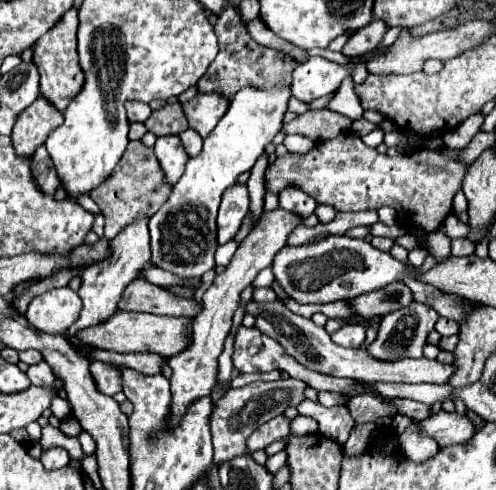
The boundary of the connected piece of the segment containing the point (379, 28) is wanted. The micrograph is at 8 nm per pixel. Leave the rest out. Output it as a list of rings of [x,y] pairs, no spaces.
[[[374,19],[370,25],[362,27],[360,31],[356,31],[348,43],[344,45],[342,53],[346,57],[358,57],[358,55],[366,55],[366,53],[372,53],[378,49],[384,33],[388,31],[388,25],[380,19]]]

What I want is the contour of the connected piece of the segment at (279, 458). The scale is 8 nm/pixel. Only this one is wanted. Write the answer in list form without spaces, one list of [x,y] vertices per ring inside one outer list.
[[[281,450],[280,452],[274,454],[269,457],[265,463],[266,469],[270,471],[272,474],[276,474],[278,470],[285,465],[287,459],[287,454],[285,450]]]

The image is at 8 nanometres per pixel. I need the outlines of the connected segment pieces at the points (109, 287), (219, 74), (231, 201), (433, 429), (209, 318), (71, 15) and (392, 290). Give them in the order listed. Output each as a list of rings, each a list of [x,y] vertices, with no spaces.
[[[136,219],[132,221],[130,225],[126,225],[112,241],[110,241],[110,253],[106,259],[98,261],[98,263],[92,263],[84,269],[82,273],[82,289],[78,291],[78,295],[82,297],[82,315],[76,319],[74,327],[70,327],[70,331],[66,331],[68,339],[78,347],[82,349],[82,355],[88,355],[88,347],[82,347],[74,335],[76,331],[84,329],[84,327],[90,327],[94,323],[102,323],[106,321],[110,315],[114,315],[116,311],[116,303],[122,295],[122,291],[126,289],[126,285],[130,281],[134,281],[138,277],[138,271],[150,261],[150,235],[148,235],[148,221],[150,219]]]
[[[226,3],[226,9],[216,21],[218,31],[218,43],[222,43],[222,51],[218,53],[218,59],[214,59],[214,67],[206,71],[206,75],[198,81],[198,91],[212,93],[218,91],[228,101],[234,99],[234,95],[244,87],[256,87],[256,89],[270,89],[278,83],[284,87],[292,85],[292,71],[298,65],[298,61],[282,51],[258,45],[246,31],[246,27],[240,21],[240,15],[234,11],[232,5]]]
[[[236,183],[234,187],[224,191],[218,211],[218,243],[226,243],[236,235],[248,211],[250,211],[250,195],[246,185]]]
[[[438,411],[422,421],[418,421],[418,431],[422,435],[434,437],[440,447],[466,443],[476,431],[476,427],[468,421],[468,417],[462,417],[458,413],[446,413]]]
[[[276,207],[274,211],[262,211],[258,221],[254,223],[248,237],[238,245],[238,251],[234,253],[230,265],[222,275],[214,277],[214,283],[204,293],[202,311],[192,319],[192,343],[182,353],[170,357],[168,365],[172,367],[172,391],[174,391],[174,403],[178,407],[186,407],[190,399],[196,399],[198,395],[210,395],[210,389],[216,383],[216,369],[218,369],[218,355],[224,349],[224,341],[232,329],[232,315],[238,309],[240,293],[252,283],[252,279],[272,265],[274,255],[286,245],[288,235],[300,225],[304,219],[296,215],[294,211],[282,211],[282,207]]]
[[[76,7],[68,9],[60,21],[48,29],[36,43],[34,43],[34,67],[40,73],[40,91],[46,93],[60,111],[64,111],[70,103],[70,99],[74,95],[78,95],[78,91],[82,89],[82,69],[78,65],[78,53],[76,53],[76,29],[78,29],[78,11]]]
[[[390,283],[378,291],[360,295],[358,299],[352,299],[350,303],[354,305],[354,311],[364,317],[376,317],[376,315],[388,315],[390,311],[408,307],[414,301],[412,291],[404,283]]]

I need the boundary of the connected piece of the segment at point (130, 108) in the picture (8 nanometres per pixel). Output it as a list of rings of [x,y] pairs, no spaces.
[[[130,101],[126,103],[126,111],[128,111],[128,121],[134,123],[134,121],[146,121],[152,113],[150,105],[146,103],[138,103],[138,101]]]

